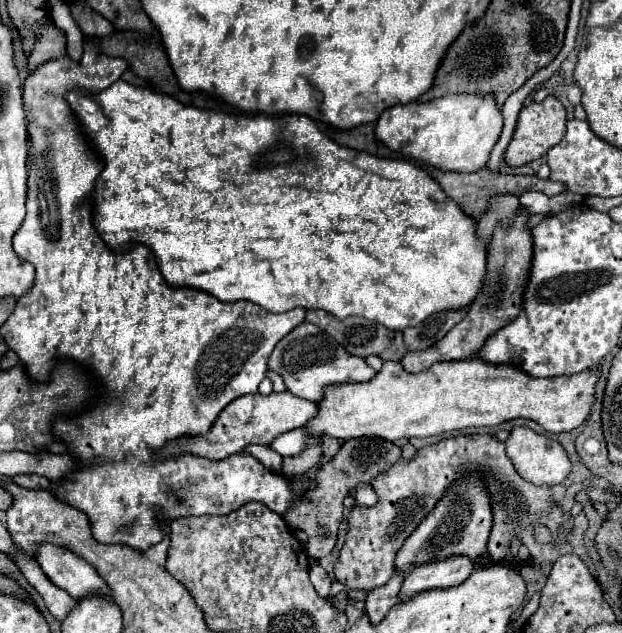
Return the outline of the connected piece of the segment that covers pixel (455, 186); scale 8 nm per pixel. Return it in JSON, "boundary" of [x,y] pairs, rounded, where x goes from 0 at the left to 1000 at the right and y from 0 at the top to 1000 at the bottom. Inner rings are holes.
{"boundary":[[[682,261],[688,267],[688,273],[711,292],[714,305],[730,314],[736,324],[743,324],[743,330],[772,346],[775,336],[781,333],[781,324],[785,324],[785,314],[788,308],[794,305],[826,305],[826,308],[839,308],[842,302],[871,302],[878,308],[900,308],[910,302],[910,292],[907,289],[891,289],[891,286],[871,286],[865,276],[807,276],[807,273],[791,273],[785,267],[772,267],[765,273],[711,273],[704,267],[695,267],[688,261]]]}

